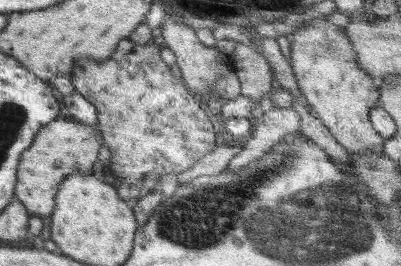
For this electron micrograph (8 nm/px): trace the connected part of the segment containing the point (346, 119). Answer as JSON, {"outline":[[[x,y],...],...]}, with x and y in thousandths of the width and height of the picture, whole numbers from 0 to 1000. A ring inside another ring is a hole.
{"outline":[[[808,64],[800,75],[758,83],[736,109],[726,139],[726,211],[733,282],[761,380],[825,492],[835,526],[873,579],[908,579],[918,564],[953,579],[953,564],[960,560],[960,523],[933,485],[923,447],[923,417],[940,402],[940,376],[948,376],[940,316],[930,308],[930,282],[905,263],[900,248],[893,248],[893,229],[885,229],[890,192],[883,188],[880,162],[873,158],[860,109],[810,79]]]}

